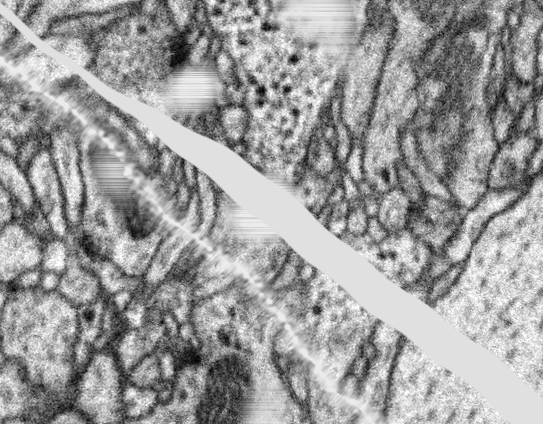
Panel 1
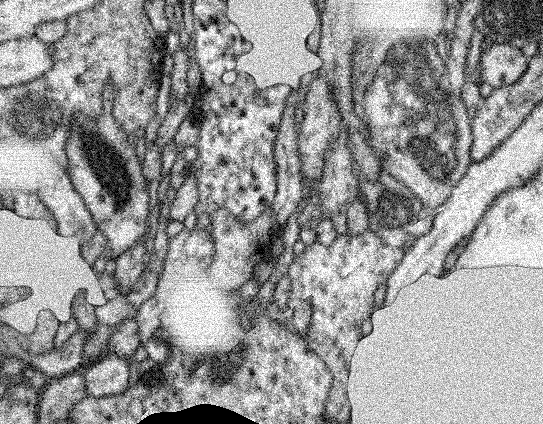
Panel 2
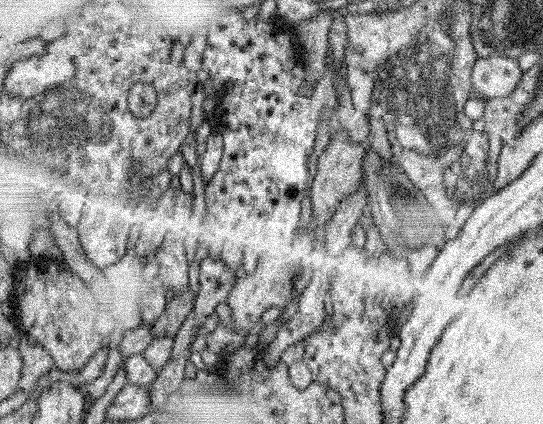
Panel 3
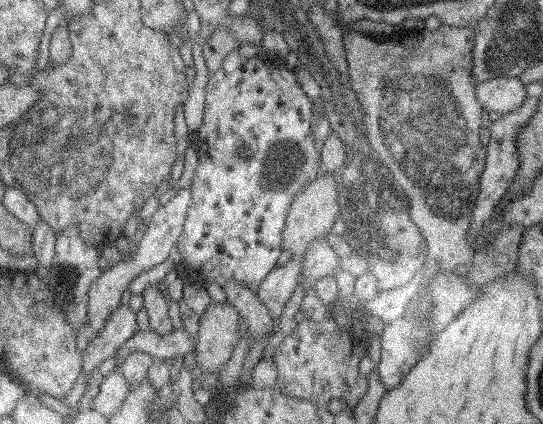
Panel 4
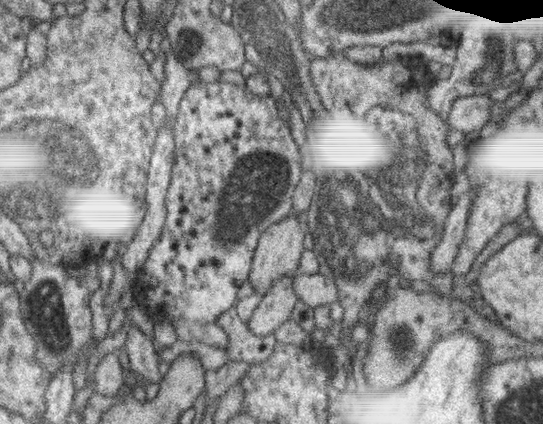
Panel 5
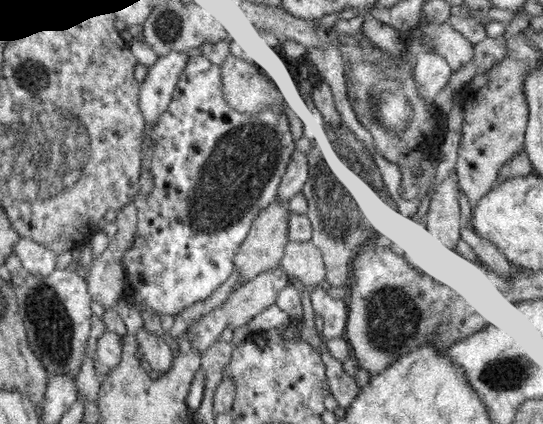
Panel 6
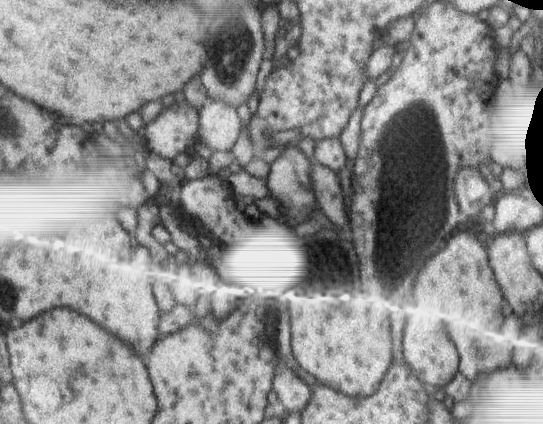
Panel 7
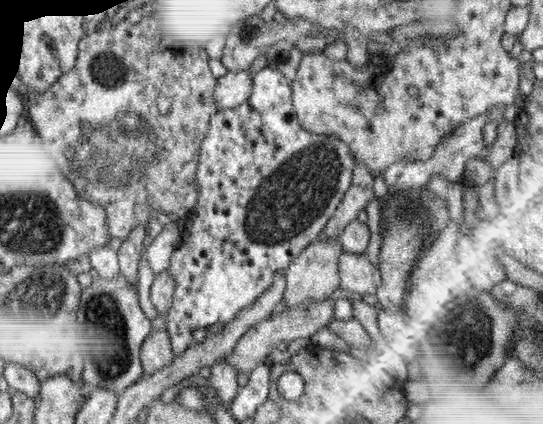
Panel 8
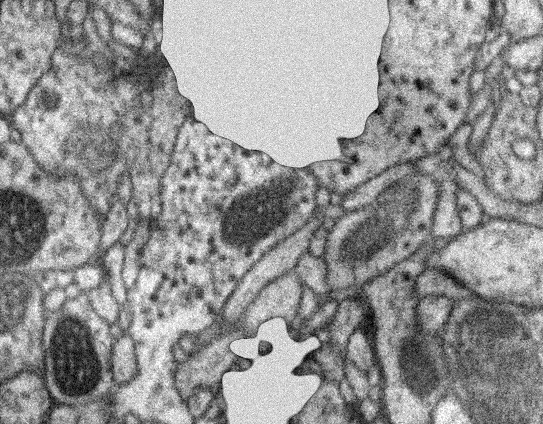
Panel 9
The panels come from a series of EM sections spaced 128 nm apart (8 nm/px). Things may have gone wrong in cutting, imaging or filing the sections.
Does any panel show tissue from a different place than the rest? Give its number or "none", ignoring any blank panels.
7

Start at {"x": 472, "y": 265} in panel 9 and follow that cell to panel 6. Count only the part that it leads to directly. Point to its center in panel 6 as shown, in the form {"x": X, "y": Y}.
{"x": 527, "y": 218}

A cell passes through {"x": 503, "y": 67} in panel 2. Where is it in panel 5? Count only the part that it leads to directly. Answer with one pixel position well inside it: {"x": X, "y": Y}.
{"x": 470, "y": 116}

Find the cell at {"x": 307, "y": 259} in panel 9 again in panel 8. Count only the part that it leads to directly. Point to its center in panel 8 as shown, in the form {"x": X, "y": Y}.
{"x": 358, "y": 275}

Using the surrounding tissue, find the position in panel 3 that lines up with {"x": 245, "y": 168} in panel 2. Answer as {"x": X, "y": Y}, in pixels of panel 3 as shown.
{"x": 275, "y": 182}

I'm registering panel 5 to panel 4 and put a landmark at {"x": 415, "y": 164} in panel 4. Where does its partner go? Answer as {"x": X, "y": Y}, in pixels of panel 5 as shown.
{"x": 392, "y": 185}

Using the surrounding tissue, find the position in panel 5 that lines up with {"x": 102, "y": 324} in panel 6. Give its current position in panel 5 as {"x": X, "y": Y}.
{"x": 101, "y": 344}

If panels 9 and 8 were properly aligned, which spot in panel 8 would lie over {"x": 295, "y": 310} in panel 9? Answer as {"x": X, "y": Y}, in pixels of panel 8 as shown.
{"x": 321, "y": 301}

